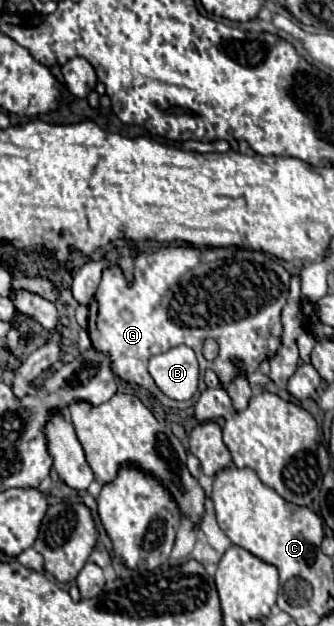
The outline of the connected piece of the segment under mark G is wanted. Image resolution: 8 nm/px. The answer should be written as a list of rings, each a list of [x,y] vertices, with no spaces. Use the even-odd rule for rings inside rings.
[[[122,247],[116,255],[134,259],[134,283],[128,285],[118,265],[102,271],[98,301],[94,295],[96,305],[90,305],[88,333],[98,351],[112,355],[112,369],[120,379],[146,389],[168,407],[186,409],[196,405],[194,397],[178,403],[160,393],[156,383],[150,379],[146,365],[152,355],[168,351],[176,345],[192,347],[200,361],[198,391],[202,393],[206,389],[206,369],[214,369],[226,387],[236,377],[236,369],[230,361],[232,357],[242,359],[246,373],[254,373],[264,359],[272,359],[274,353],[278,353],[282,345],[280,313],[288,299],[290,275],[280,263],[276,263],[276,259],[252,249],[238,249],[236,259],[234,247],[158,247],[152,251],[138,251],[136,255],[134,247]],[[208,337],[216,339],[220,347],[214,361],[206,361],[202,355],[202,345]]]

